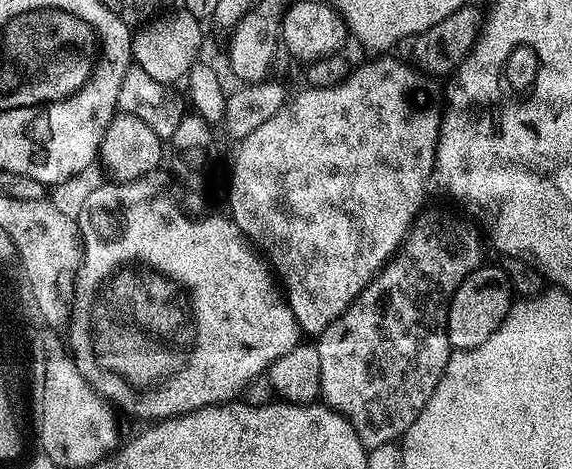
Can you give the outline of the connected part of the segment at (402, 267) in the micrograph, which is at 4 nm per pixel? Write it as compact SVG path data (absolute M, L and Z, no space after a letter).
M422 210L421 214L410 227L408 235L401 242L397 252L393 258L382 267L381 272L376 275L370 283L363 289L363 293L359 293L359 297L355 297L355 301L350 305L337 320L333 322L329 328L316 336L315 342L319 349L319 373L321 374L321 395L324 402L332 409L340 412L346 419L351 421L359 439L362 441L366 450L373 450L379 445L394 442L402 438L405 431L414 424L415 418L422 412L427 405L427 401L431 401L431 393L435 393L435 385L439 385L439 377L443 377L443 369L447 369L447 361L451 354L449 346L449 299L455 293L455 289L459 289L459 285L466 279L476 267L482 266L481 259L481 243L483 247L483 239L479 234L478 228L472 222L466 221L460 214L448 215L445 211L429 211Z

